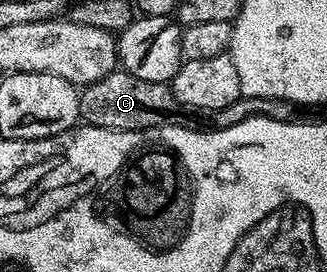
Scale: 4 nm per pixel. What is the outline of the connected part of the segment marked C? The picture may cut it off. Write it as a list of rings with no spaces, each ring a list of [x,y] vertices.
[[[116,68],[101,80],[82,87],[79,96],[79,117],[86,125],[110,130],[148,130],[162,126],[189,128],[193,132],[217,132],[241,124],[241,120],[250,118],[268,118],[282,122],[294,122],[297,107],[289,100],[277,100],[273,96],[244,98],[240,96],[226,108],[193,108],[182,106],[173,96],[170,85],[153,80],[137,80],[129,71]]]

